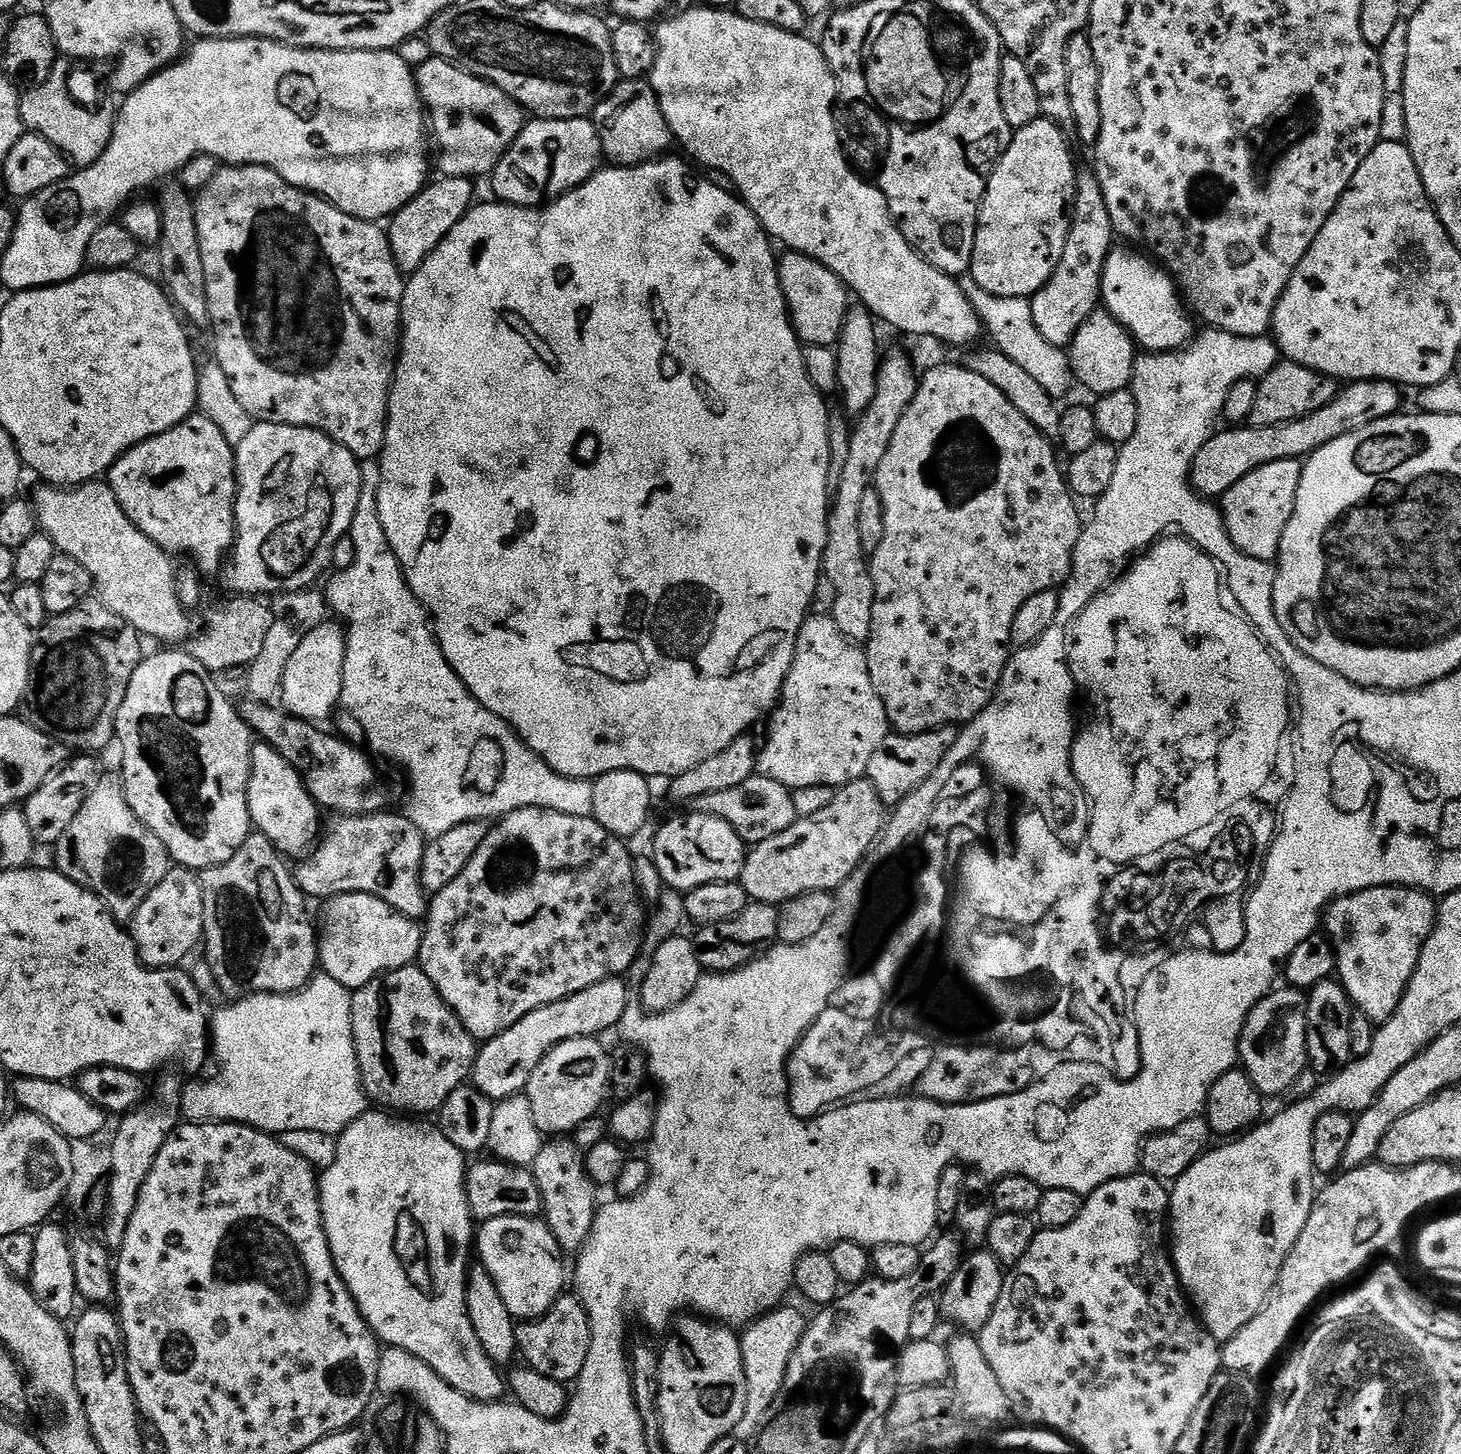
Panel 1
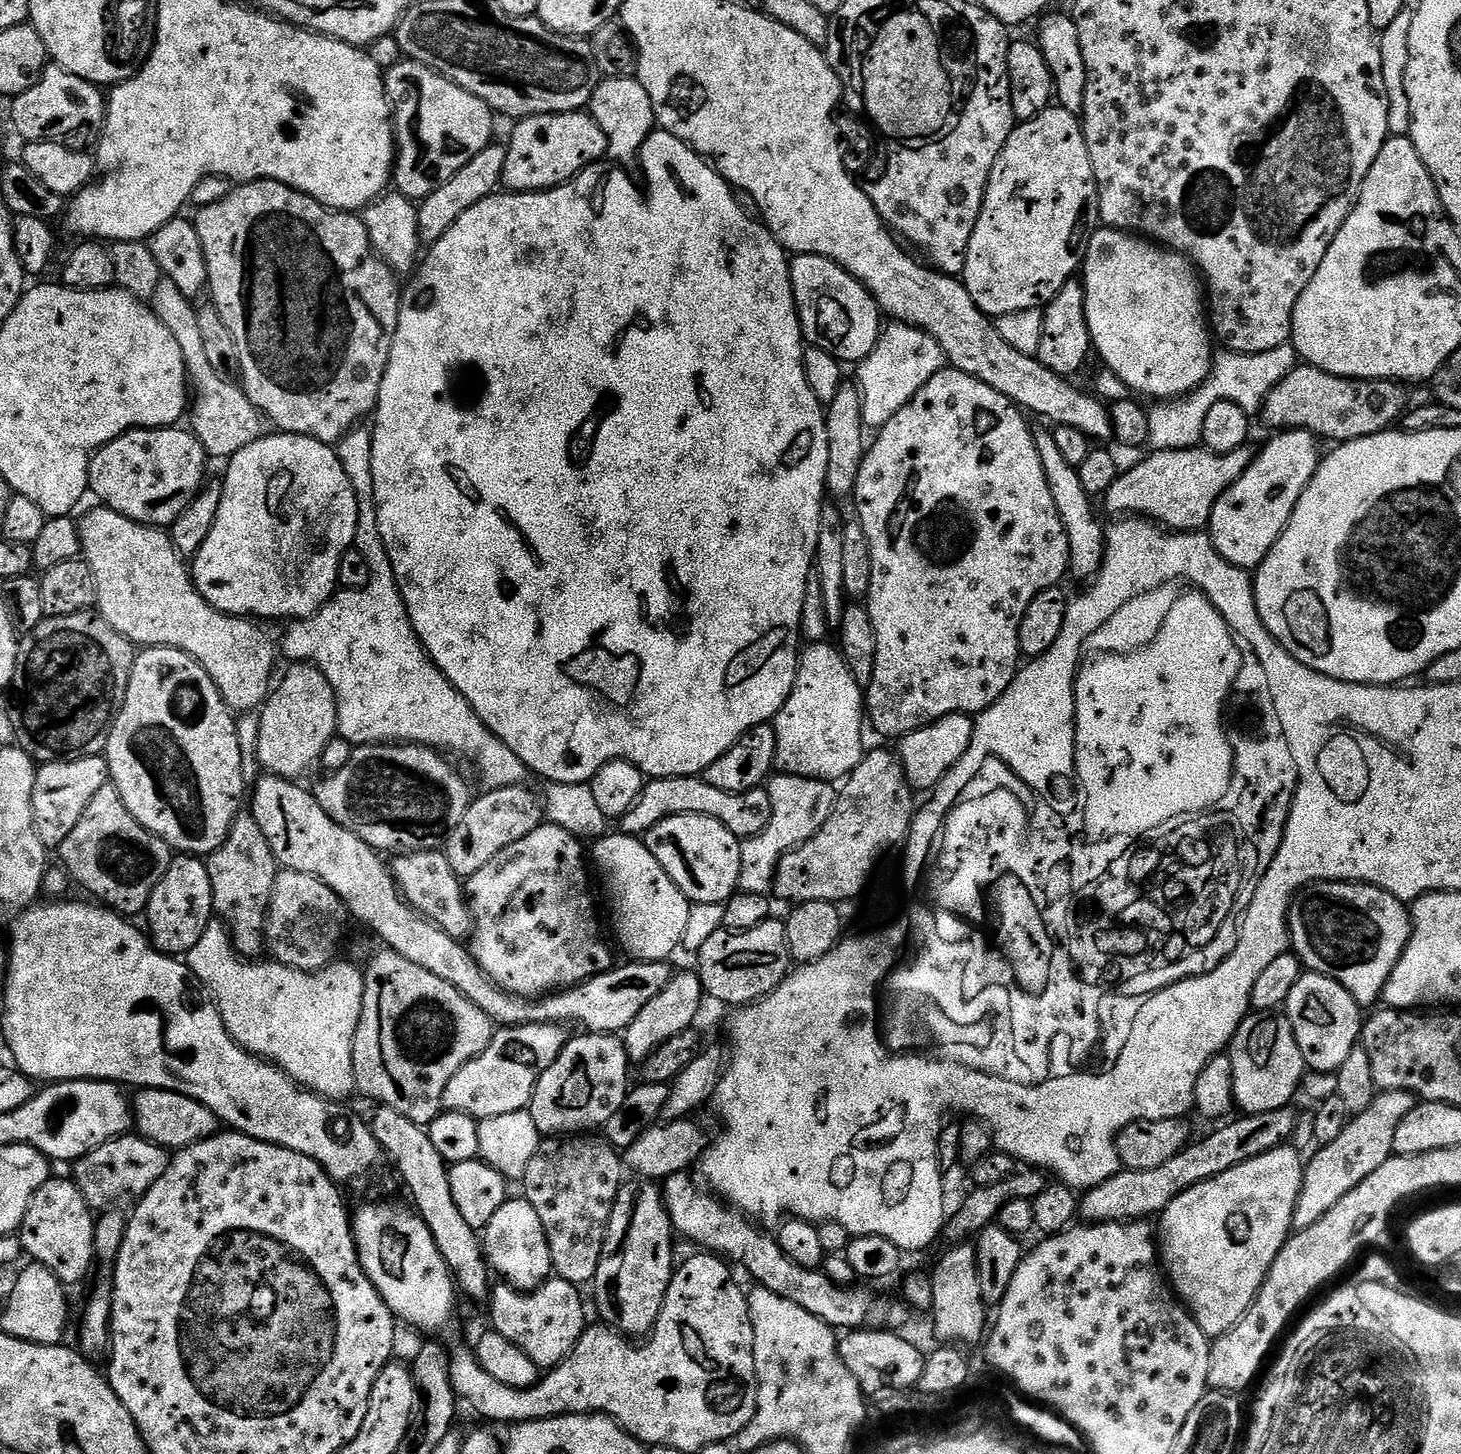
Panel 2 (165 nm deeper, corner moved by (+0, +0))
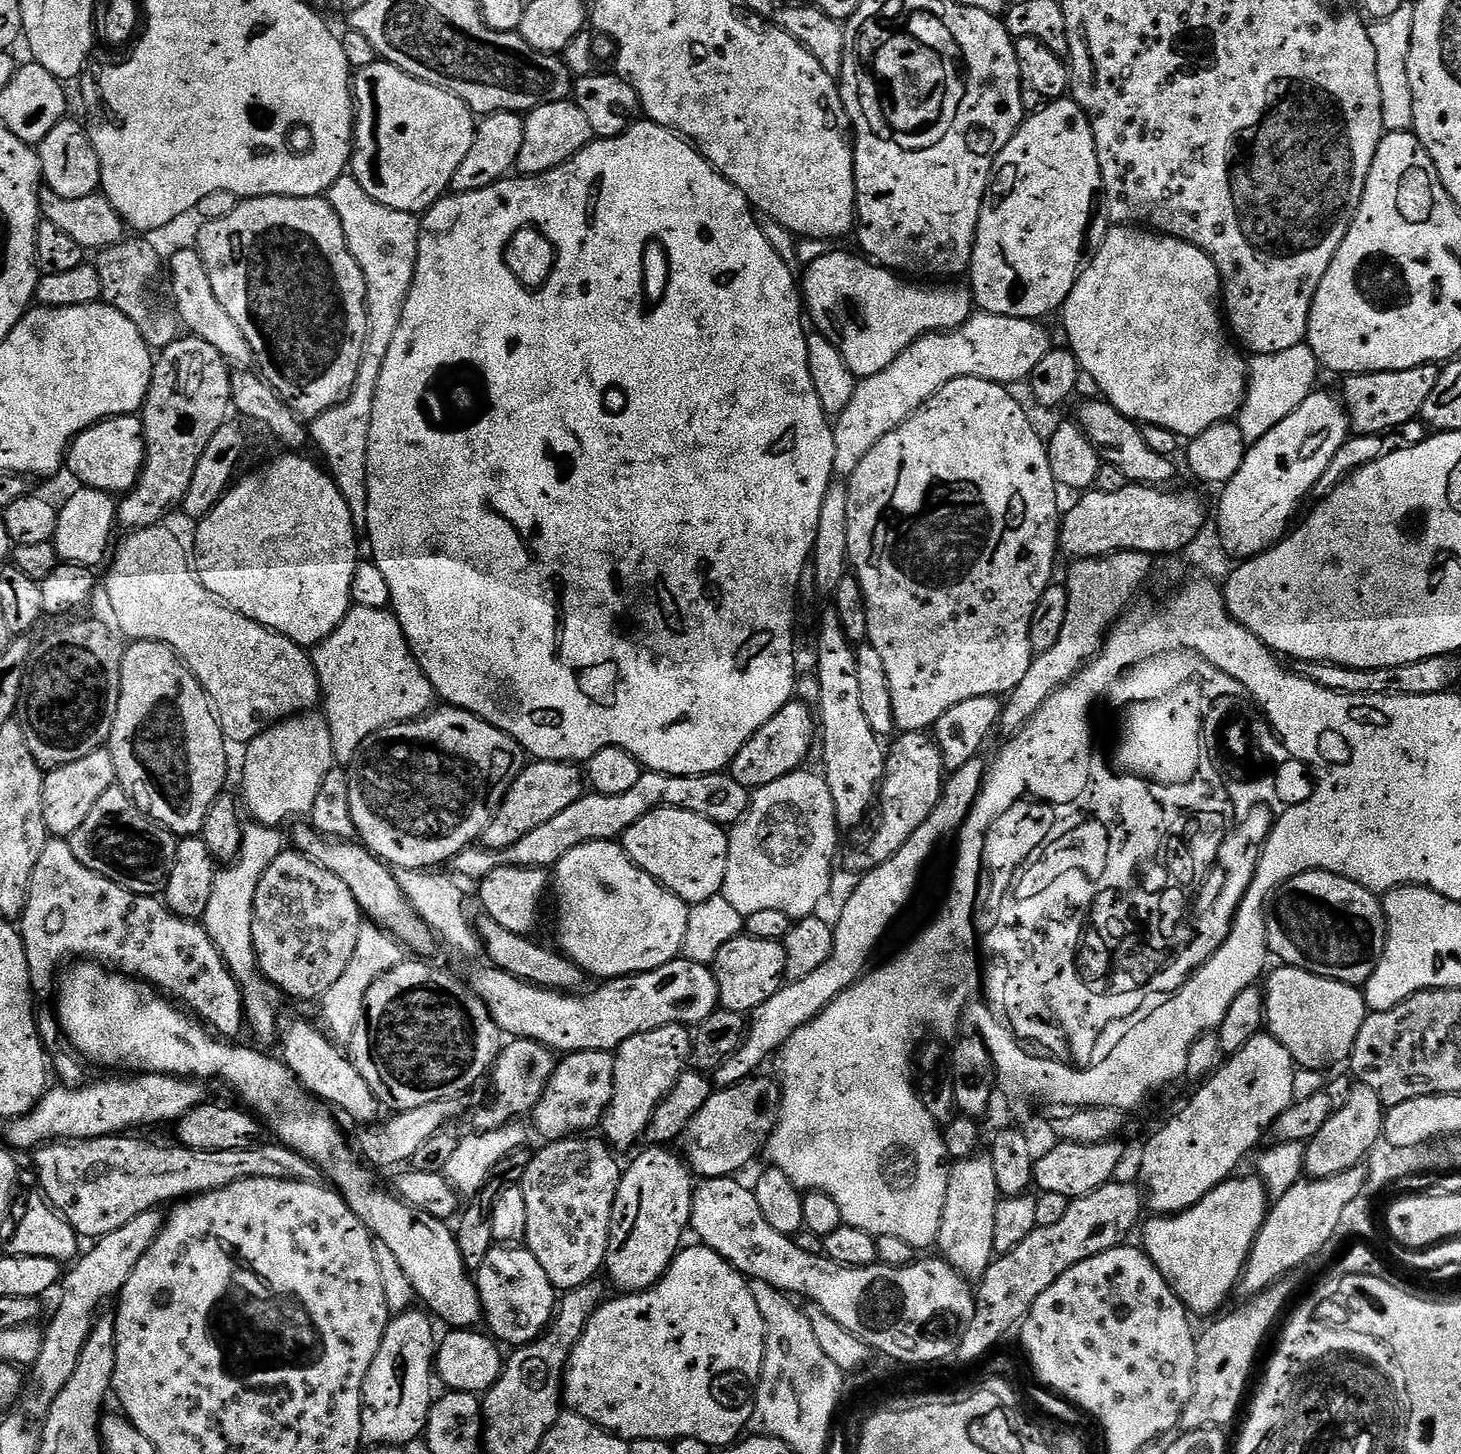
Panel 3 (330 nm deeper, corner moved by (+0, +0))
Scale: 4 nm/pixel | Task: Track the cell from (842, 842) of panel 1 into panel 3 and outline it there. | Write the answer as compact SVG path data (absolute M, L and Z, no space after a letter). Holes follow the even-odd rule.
M927 731L900 732L892 742L892 748L890 744L886 752L884 779L880 781L878 789L880 825L877 826L876 833L873 834L872 841L868 844L868 849L861 856L852 856L848 860L849 866L856 871L856 874L869 872L871 868L876 868L882 862L886 862L886 858L898 854L898 850L902 850L903 844L906 843L906 838L910 838L910 834L914 834L914 830L918 830L918 826L922 826L922 822L926 822L926 818L930 818L930 810L934 810L934 806L938 806L938 798L944 792L946 779L944 759L935 739Z

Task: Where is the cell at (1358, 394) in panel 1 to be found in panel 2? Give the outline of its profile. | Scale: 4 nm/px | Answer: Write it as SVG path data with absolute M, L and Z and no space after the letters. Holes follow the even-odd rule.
M1203 446L1155 451L1154 456L1138 461L1129 472L1121 471L1114 486L1102 497L1102 504L1112 512L1120 512L1116 514L1151 518L1172 532L1199 532L1211 525L1218 498L1252 465L1254 452L1250 449L1245 446L1226 454L1210 452Z

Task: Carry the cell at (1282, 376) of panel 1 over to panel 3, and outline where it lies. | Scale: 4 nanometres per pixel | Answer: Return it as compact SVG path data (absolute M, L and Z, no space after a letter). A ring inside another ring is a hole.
M1423 364L1397 372L1357 372L1345 375L1342 403L1348 413L1351 431L1358 436L1379 432L1387 434L1390 429L1401 428L1406 422L1417 419L1439 377L1440 368L1435 364Z

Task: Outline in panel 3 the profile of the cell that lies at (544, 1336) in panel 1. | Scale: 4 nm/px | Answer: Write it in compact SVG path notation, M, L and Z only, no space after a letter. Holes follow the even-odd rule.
M494 1246L474 1273L480 1311L487 1331L501 1345L519 1346L534 1342L552 1322L558 1307L558 1290L546 1278L538 1258L527 1246Z

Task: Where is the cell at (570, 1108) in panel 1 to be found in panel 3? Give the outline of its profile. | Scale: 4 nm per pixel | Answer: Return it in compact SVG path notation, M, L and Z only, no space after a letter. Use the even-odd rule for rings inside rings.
M582 1051L565 1055L532 1111L534 1126L545 1141L565 1139L571 1132L582 1132L601 1123L613 1098L615 1057L609 1052Z

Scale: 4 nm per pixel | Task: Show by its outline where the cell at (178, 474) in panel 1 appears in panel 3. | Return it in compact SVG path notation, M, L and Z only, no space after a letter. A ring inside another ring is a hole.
M136 414L111 416L78 434L68 448L66 468L72 471L77 485L109 494L131 492L144 468L144 426L141 417Z

